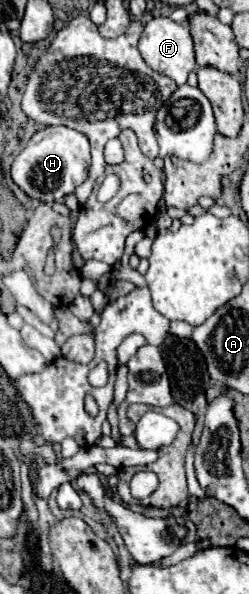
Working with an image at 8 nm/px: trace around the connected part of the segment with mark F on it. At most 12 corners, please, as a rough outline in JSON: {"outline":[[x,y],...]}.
{"outline":[[146,23],[138,51],[148,67],[184,85],[196,69],[186,25]]}

